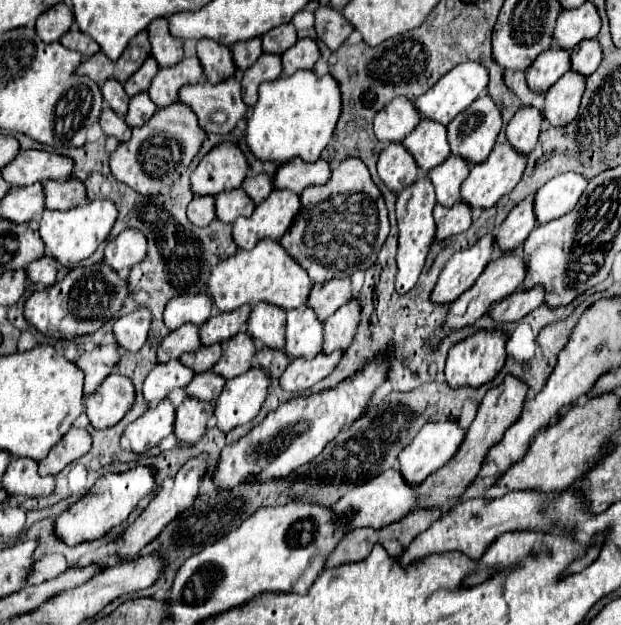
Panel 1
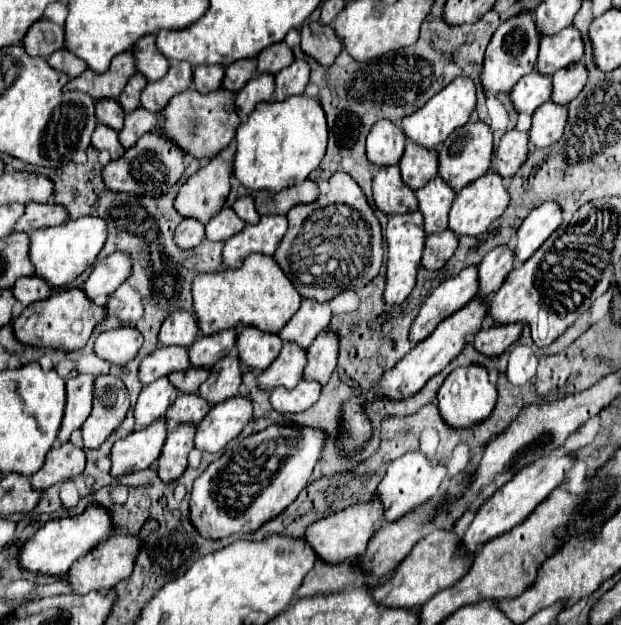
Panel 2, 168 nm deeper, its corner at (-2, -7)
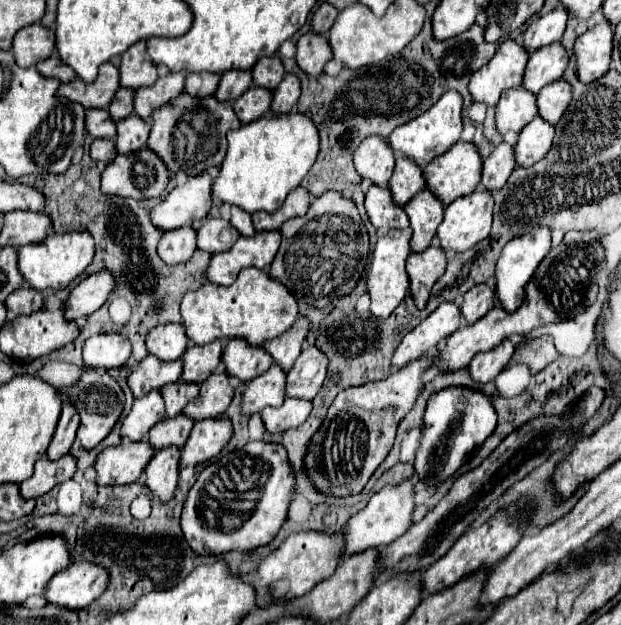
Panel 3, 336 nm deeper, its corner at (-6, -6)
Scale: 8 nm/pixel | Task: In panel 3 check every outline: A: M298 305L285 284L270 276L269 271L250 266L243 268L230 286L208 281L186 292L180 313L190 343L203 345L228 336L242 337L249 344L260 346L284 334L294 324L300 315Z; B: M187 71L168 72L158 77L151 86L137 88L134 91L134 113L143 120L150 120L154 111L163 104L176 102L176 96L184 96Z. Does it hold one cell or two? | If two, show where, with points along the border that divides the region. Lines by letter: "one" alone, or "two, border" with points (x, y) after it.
A: one
B: one

